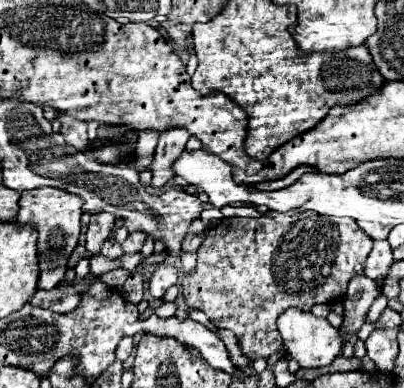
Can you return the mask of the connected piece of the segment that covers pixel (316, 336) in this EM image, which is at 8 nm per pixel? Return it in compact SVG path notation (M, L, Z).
M287 309L279 321L279 333L285 341L285 349L289 351L291 359L295 359L301 367L305 369L311 369L311 367L325 367L325 365L331 365L331 361L339 355L339 349L341 349L341 337L339 337L339 331L323 317L315 317L313 313L307 313L307 311L301 311L301 309Z

